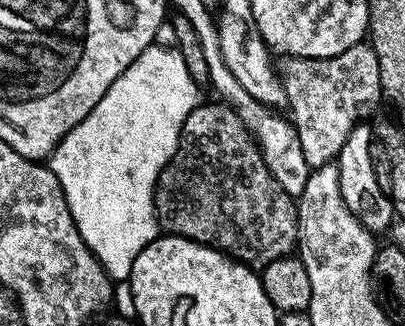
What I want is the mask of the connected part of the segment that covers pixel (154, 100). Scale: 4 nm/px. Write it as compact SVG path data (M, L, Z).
M153 45L136 58L106 89L102 101L90 109L90 113L74 129L66 133L64 140L52 150L50 166L58 185L66 197L66 205L74 217L82 241L92 250L92 256L108 272L113 281L127 280L134 265L134 257L142 253L146 245L158 238L158 224L152 195L156 191L158 177L174 157L180 146L180 130L186 117L201 102L201 88L190 77L186 61L171 46Z

